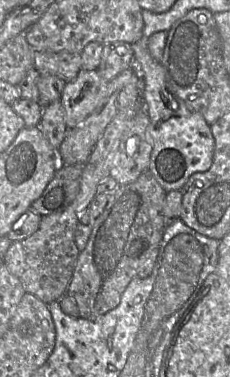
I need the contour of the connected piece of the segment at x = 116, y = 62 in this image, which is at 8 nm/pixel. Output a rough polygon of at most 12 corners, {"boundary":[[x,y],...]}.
{"boundary":[[125,42],[103,47],[97,72],[110,82],[132,67],[133,51]]}

